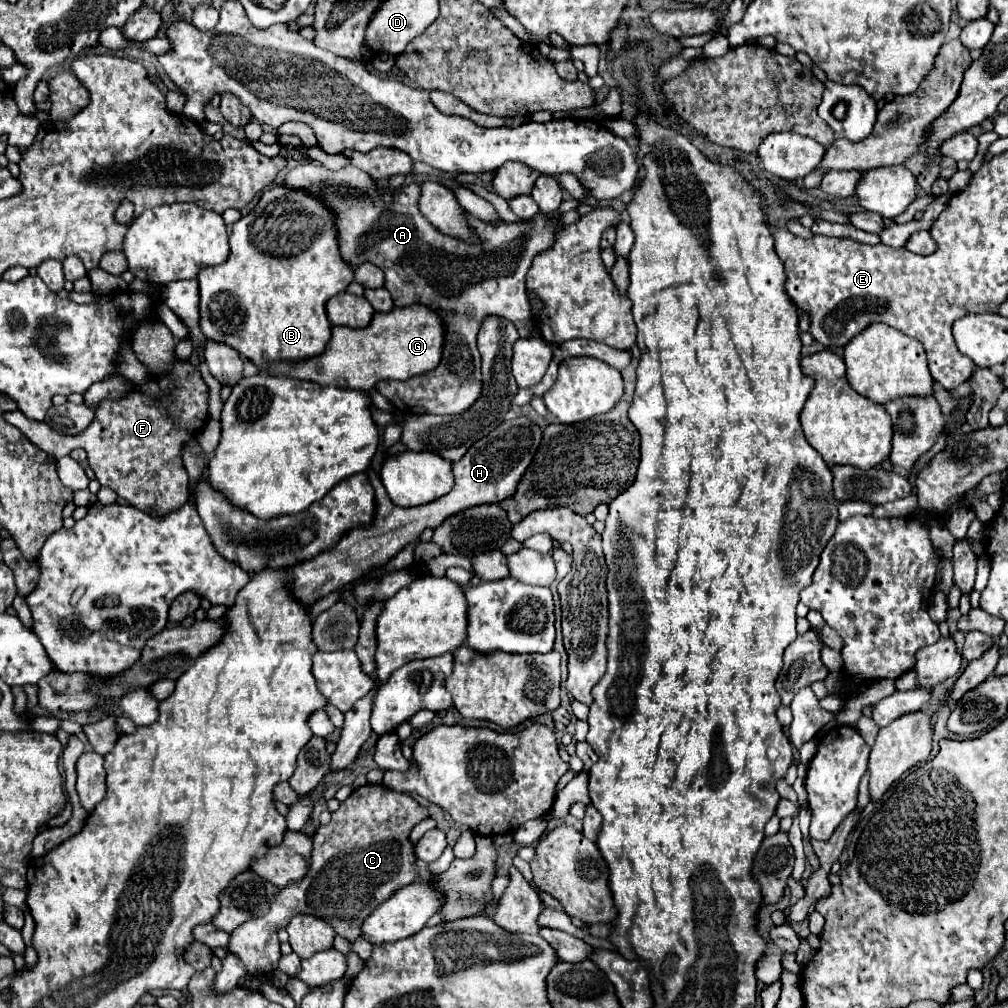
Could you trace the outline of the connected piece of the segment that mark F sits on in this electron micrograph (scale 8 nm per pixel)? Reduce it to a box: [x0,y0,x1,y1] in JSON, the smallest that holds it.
[3,360,209,518]

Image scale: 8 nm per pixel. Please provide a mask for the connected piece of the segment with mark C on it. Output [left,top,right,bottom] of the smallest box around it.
[227,784,427,974]

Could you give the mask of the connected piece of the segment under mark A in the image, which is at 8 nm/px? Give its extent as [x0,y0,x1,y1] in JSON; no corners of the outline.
[285,162,563,414]

